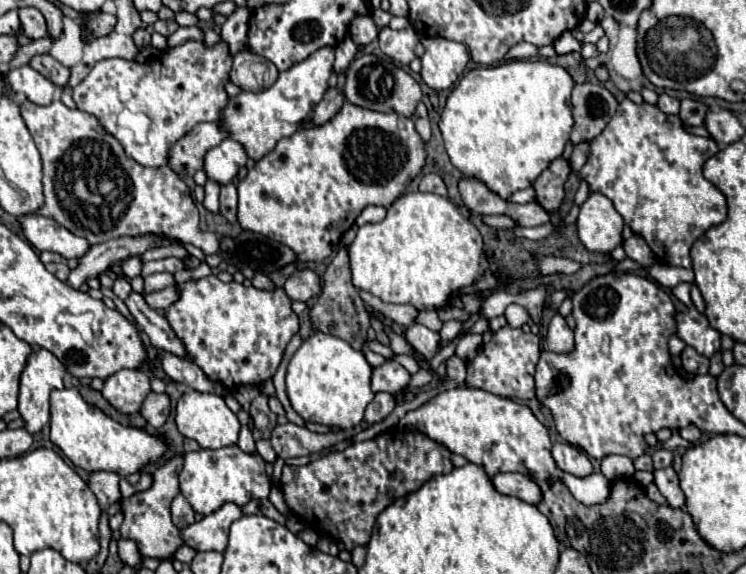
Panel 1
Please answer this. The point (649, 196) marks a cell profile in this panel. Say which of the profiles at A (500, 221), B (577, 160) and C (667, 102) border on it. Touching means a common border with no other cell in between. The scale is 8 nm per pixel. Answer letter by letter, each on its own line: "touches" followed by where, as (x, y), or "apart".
A: apart
B: touches (588, 158)
C: touches (665, 112)

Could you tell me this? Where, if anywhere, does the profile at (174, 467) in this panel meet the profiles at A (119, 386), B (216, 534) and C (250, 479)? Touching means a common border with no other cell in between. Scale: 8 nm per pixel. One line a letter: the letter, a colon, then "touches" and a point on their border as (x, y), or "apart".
A: apart
B: touches (180, 536)
C: touches (179, 474)

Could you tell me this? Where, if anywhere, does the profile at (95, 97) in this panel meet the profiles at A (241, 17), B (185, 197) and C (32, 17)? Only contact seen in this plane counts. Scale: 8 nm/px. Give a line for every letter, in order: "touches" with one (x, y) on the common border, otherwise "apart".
A: touches (227, 44)
B: touches (117, 140)
C: apart

